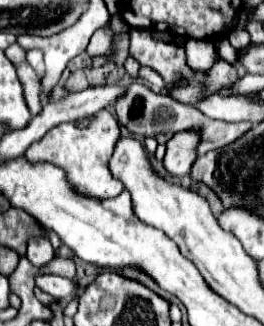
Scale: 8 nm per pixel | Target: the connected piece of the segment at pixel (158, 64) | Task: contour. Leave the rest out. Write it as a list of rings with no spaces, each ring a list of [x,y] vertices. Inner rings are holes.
[[[135,28],[135,30],[129,30],[129,34],[133,36],[131,38],[131,56],[143,64],[143,66],[151,66],[153,70],[159,72],[159,76],[165,80],[165,90],[171,98],[183,102],[183,104],[195,104],[195,102],[201,102],[201,100],[207,100],[211,96],[215,96],[219,90],[223,88],[231,88],[237,80],[239,80],[239,74],[235,70],[233,64],[225,62],[223,58],[217,58],[215,64],[207,70],[207,72],[195,72],[193,68],[189,68],[187,64],[187,56],[185,56],[185,50],[177,44],[169,44],[169,42],[161,42],[161,40],[153,40],[149,36],[149,30],[145,28]]]

